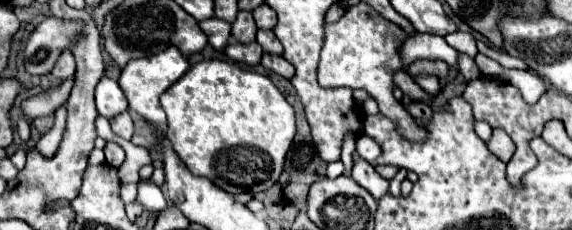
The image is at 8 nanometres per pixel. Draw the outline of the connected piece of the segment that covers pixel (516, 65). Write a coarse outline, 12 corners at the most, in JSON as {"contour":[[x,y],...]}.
{"contour":[[482,41],[478,52],[507,69],[529,70],[525,62]]}

